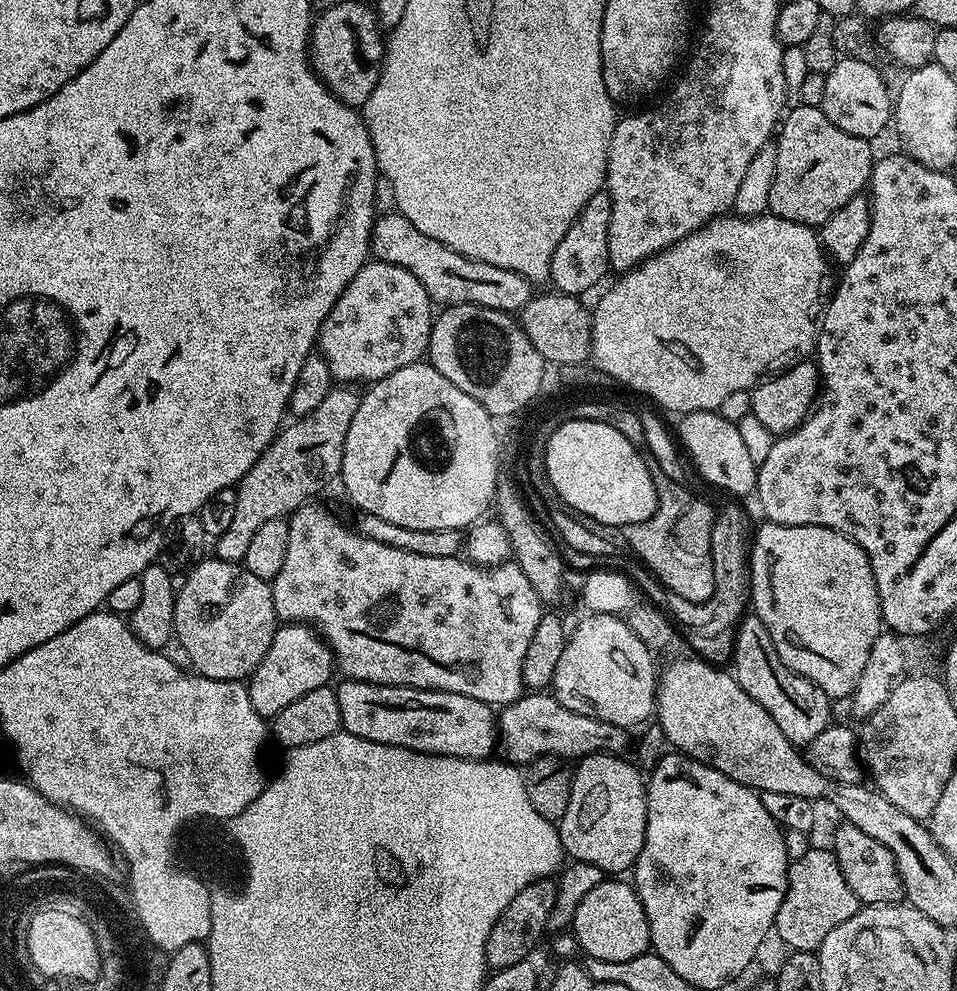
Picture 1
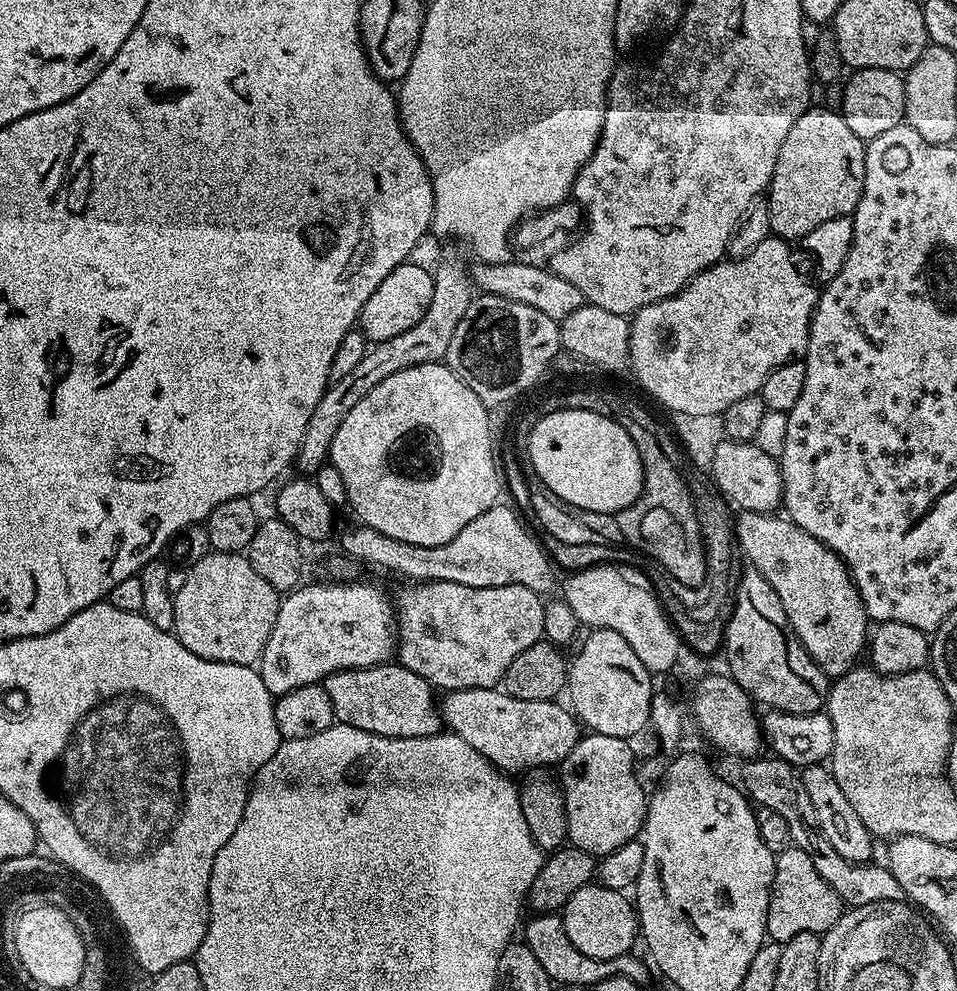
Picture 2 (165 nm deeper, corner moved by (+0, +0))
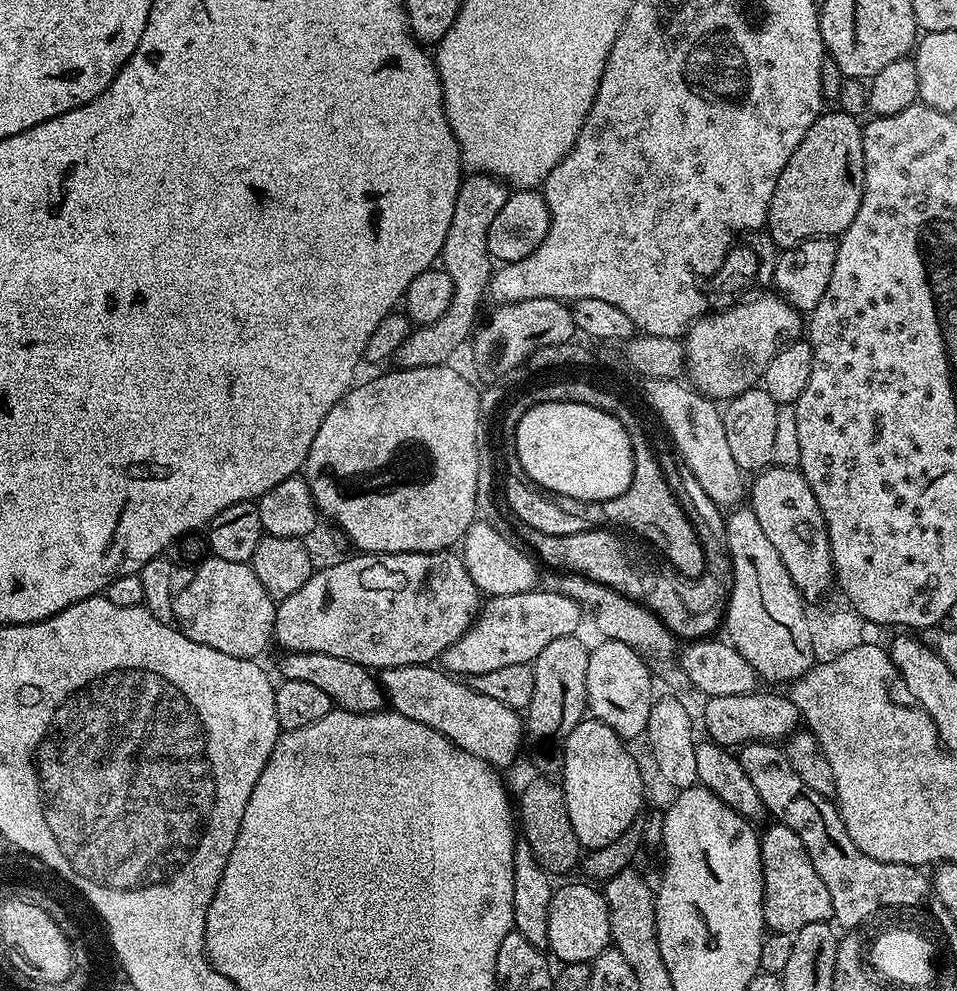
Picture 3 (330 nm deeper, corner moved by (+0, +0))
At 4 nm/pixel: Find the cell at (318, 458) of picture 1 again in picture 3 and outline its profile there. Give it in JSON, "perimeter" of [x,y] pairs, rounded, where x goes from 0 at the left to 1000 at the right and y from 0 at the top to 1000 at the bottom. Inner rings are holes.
{"perimeter":[[[493,176],[482,185],[474,220],[470,222],[470,232],[466,236],[462,255],[462,269],[474,285],[470,309],[466,309],[466,317],[462,317],[458,325],[436,330],[428,341],[416,349],[412,360],[415,372],[467,368],[470,357],[483,345],[491,343],[499,327],[497,318],[502,315],[502,306],[506,299],[508,303],[511,298],[514,286],[516,263],[510,255],[512,228],[516,228],[516,220],[520,220],[520,212],[529,208],[532,197],[532,187],[526,182],[519,182],[517,178]]]}

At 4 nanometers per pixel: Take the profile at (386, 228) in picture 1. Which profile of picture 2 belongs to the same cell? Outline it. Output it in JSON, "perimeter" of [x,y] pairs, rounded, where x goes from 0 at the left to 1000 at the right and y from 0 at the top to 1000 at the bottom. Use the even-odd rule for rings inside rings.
{"perimeter":[[[532,260],[527,266],[497,264],[494,267],[491,270],[491,282],[503,296],[558,309],[558,313],[566,313],[571,321],[582,325],[604,314],[612,305],[608,293],[604,293],[604,289],[597,285],[591,285],[591,281],[582,279],[576,269],[563,270],[560,266],[546,266],[539,260]]]}

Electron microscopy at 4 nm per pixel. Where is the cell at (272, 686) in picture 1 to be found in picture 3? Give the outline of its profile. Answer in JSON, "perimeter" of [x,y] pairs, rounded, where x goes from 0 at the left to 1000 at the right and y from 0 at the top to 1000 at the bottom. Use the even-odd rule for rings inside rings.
{"perimeter":[[[475,556],[382,557],[368,560],[372,561],[365,560],[344,574],[327,576],[316,595],[307,595],[303,603],[289,608],[286,646],[297,653],[298,659],[349,660],[349,664],[374,668],[386,676],[450,671],[463,663],[471,650],[483,644],[504,613],[504,598]]]}

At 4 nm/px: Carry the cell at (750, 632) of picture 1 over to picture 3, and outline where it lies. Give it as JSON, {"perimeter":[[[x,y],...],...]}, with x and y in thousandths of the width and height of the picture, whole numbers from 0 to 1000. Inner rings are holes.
{"perimeter":[[[770,511],[760,518],[761,526],[754,529],[754,541],[759,546],[759,557],[765,571],[765,595],[761,603],[759,615],[759,632],[761,628],[761,642],[766,654],[784,668],[791,683],[808,686],[811,690],[822,691],[835,686],[845,678],[851,669],[847,650],[846,623],[840,619],[842,613],[836,596],[830,591],[817,563],[813,563],[813,555],[800,543],[796,530],[788,520],[785,512]]]}

